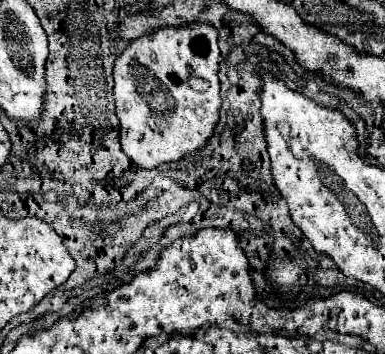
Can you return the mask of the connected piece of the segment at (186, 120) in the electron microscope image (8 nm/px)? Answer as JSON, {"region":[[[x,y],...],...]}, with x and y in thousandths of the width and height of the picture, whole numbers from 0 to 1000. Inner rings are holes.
{"region":[[[483,71],[483,76],[421,76],[395,99],[374,99],[343,116],[327,144],[296,178],[296,280],[301,319],[312,336],[312,404],[317,427],[369,477],[400,477],[421,460],[468,455],[519,421],[530,421],[556,376],[571,336],[571,138],[566,93],[551,71]],[[494,218],[519,218],[540,229],[535,257],[504,257],[488,240]]]}

